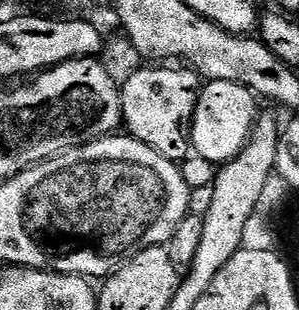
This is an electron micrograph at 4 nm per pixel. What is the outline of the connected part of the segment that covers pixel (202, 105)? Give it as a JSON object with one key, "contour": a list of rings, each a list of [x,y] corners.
{"contour":[[[220,79],[204,82],[191,122],[191,146],[194,154],[205,157],[205,161],[216,165],[236,159],[255,127],[257,118],[255,103],[257,104],[255,92],[239,83]]]}

